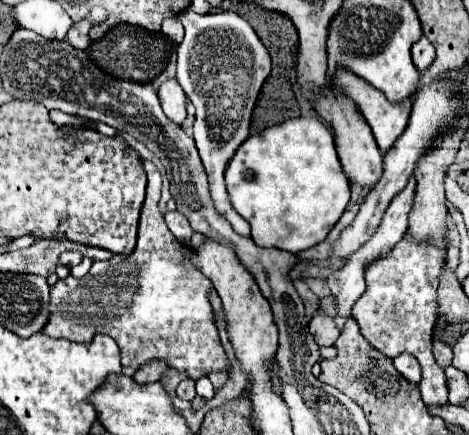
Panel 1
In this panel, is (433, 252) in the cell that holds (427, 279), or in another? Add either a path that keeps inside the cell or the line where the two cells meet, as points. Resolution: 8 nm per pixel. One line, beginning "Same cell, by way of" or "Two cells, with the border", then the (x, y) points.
Same cell, by way of (420, 272)

